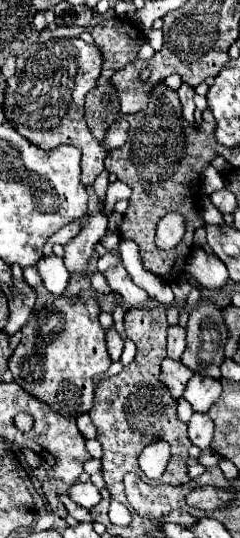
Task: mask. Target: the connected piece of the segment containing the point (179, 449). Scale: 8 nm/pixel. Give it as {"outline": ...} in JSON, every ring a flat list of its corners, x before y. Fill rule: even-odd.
{"outline":[[139,308,139,310,129,310,125,314,125,332,135,342,137,356,119,374,115,374,115,376,111,376,111,378,97,384,95,404,93,404,93,410,89,410,89,416,91,416,93,424,97,426,97,440,103,446,103,458,101,458,101,462,103,462,103,480,107,484,107,490,109,490,111,498,117,500,117,502,123,502,125,506,129,506,129,504,127,504,125,492,123,492,123,476,127,472,135,472,145,482,151,484,151,480,141,472,141,468,137,464,137,458,139,458,139,454,145,446,149,446,157,440,165,440,171,446,171,460,169,460,163,476,153,480,153,484,177,484,177,486,181,486,181,484,187,484,187,482,193,480,187,472,187,462,185,462,189,458,189,448,193,446,189,436,187,436,187,424,183,420,179,420,177,400,169,394,169,388,161,382,161,360,167,356,167,350,165,350,165,346,167,346,167,334,165,334,167,326,169,324,165,320,165,310,163,308,151,308,151,310,141,310]]}

